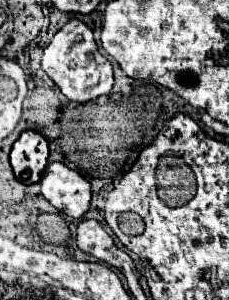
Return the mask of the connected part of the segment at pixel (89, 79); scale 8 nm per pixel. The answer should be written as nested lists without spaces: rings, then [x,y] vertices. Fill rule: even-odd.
[[[70,19],[52,37],[50,45],[44,49],[44,55],[42,55],[42,69],[60,87],[60,91],[70,101],[76,101],[76,103],[86,103],[86,101],[92,101],[100,95],[108,95],[114,85],[110,61],[98,51],[92,29],[80,19]]]

